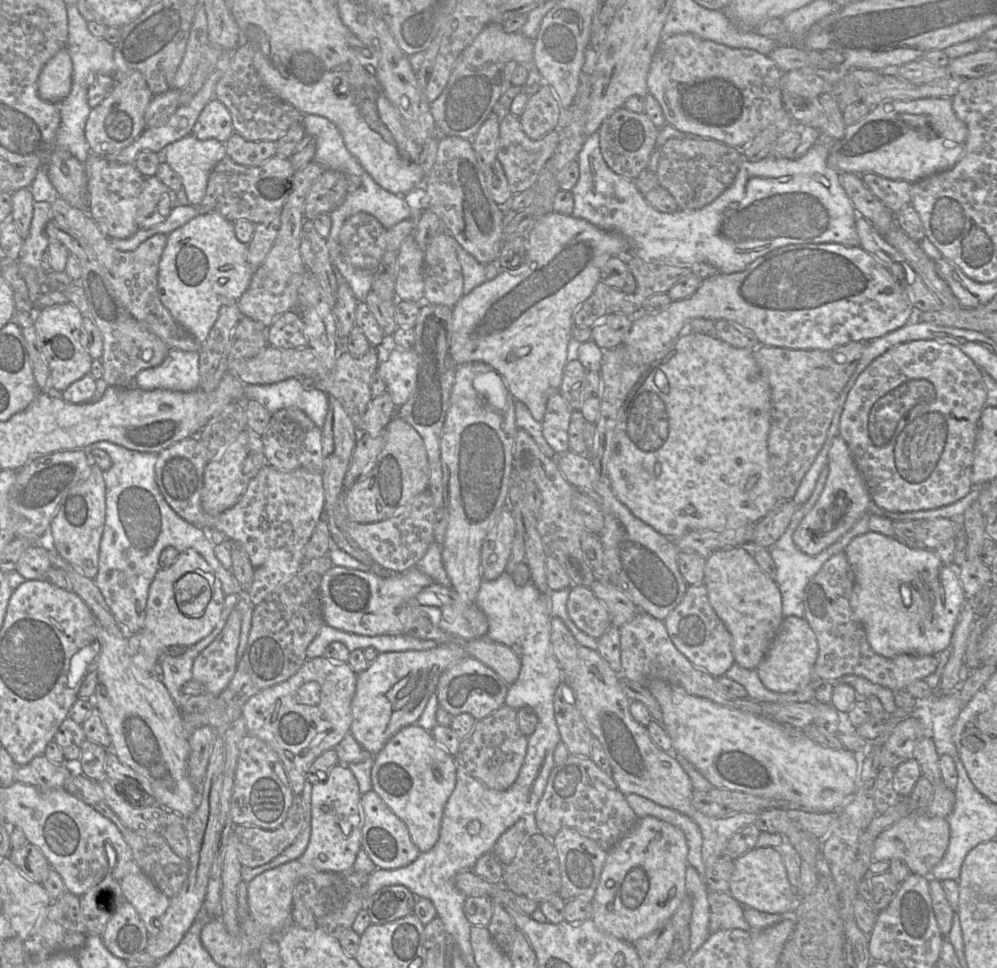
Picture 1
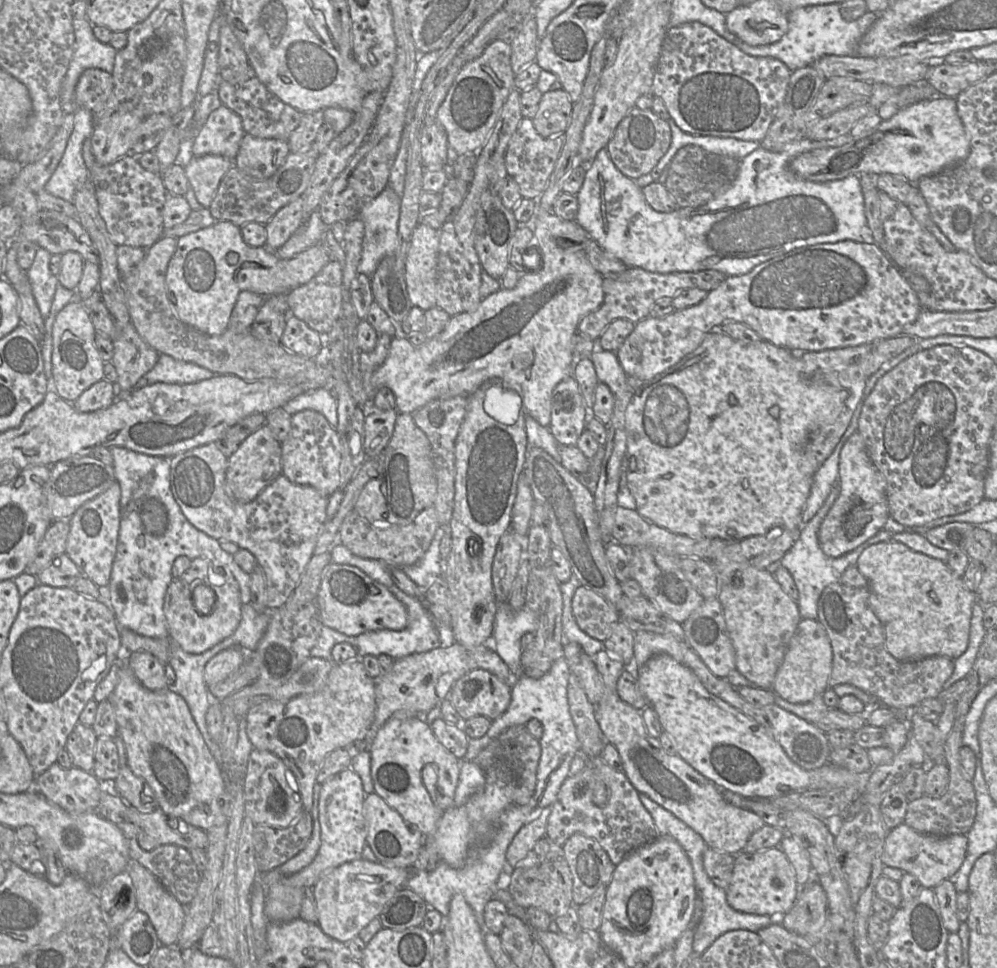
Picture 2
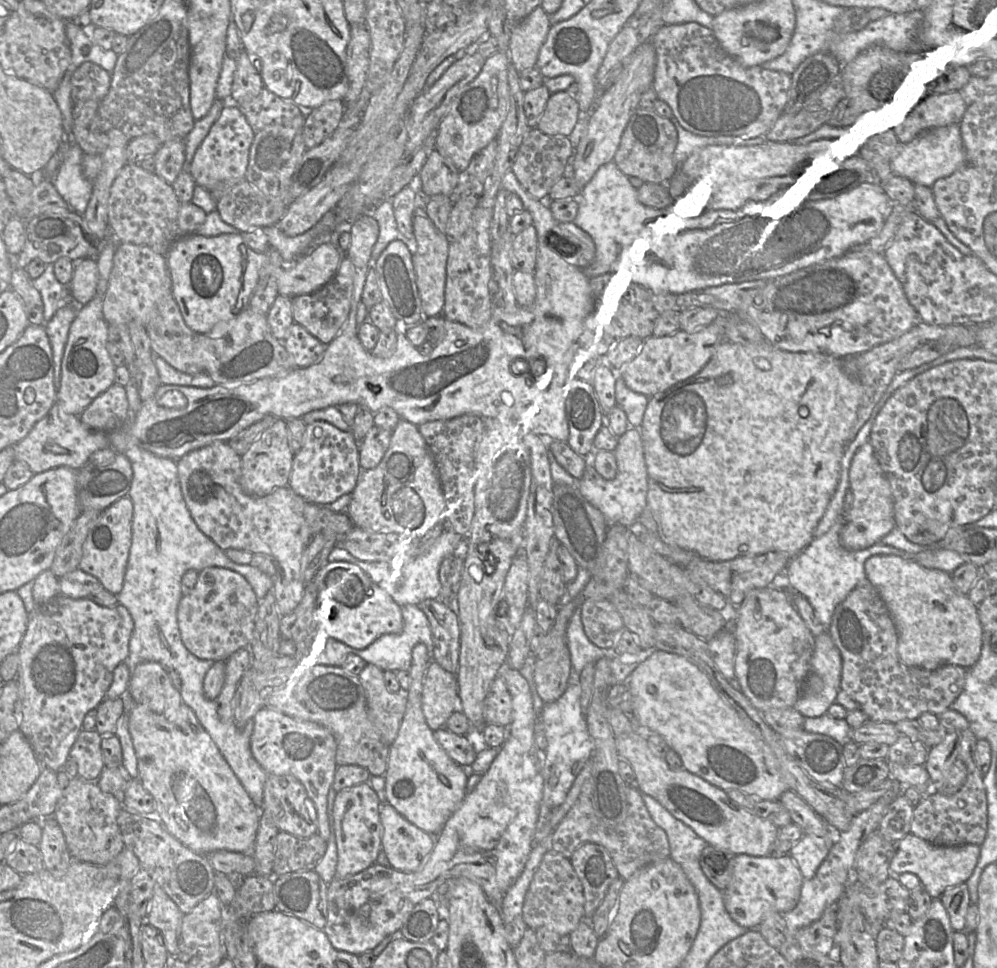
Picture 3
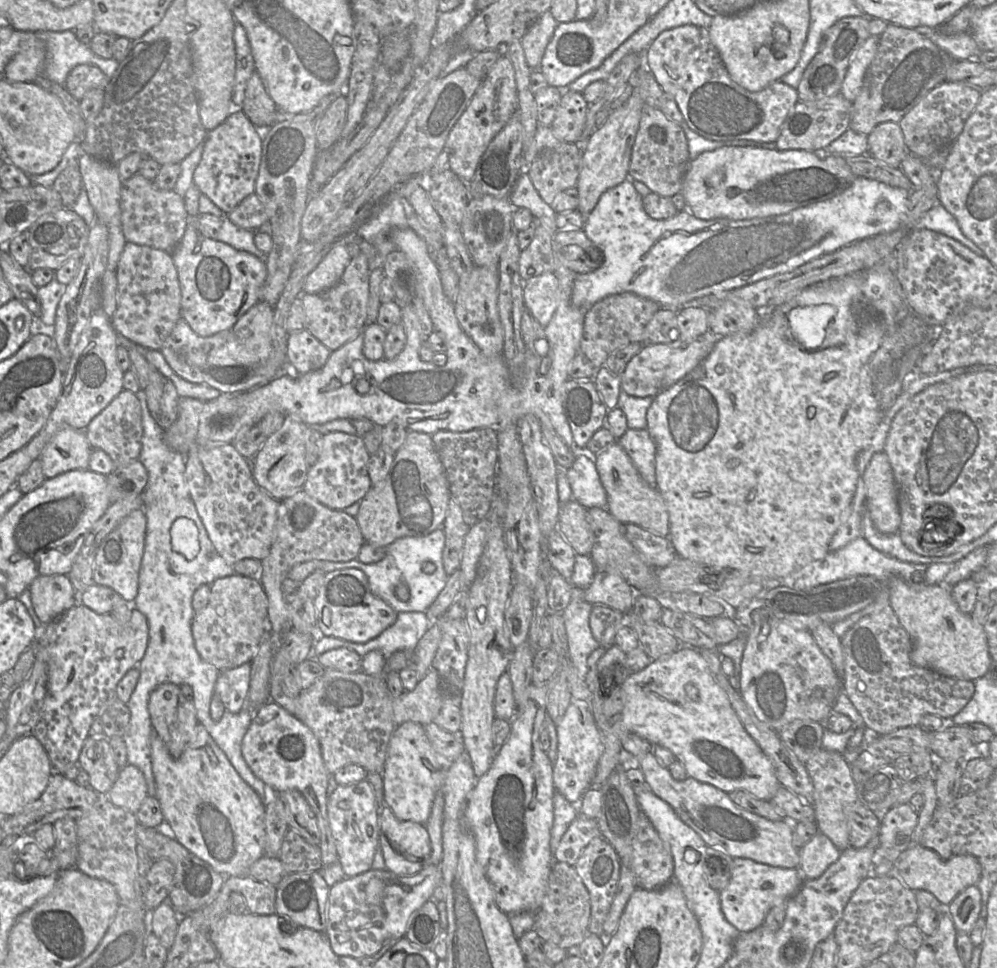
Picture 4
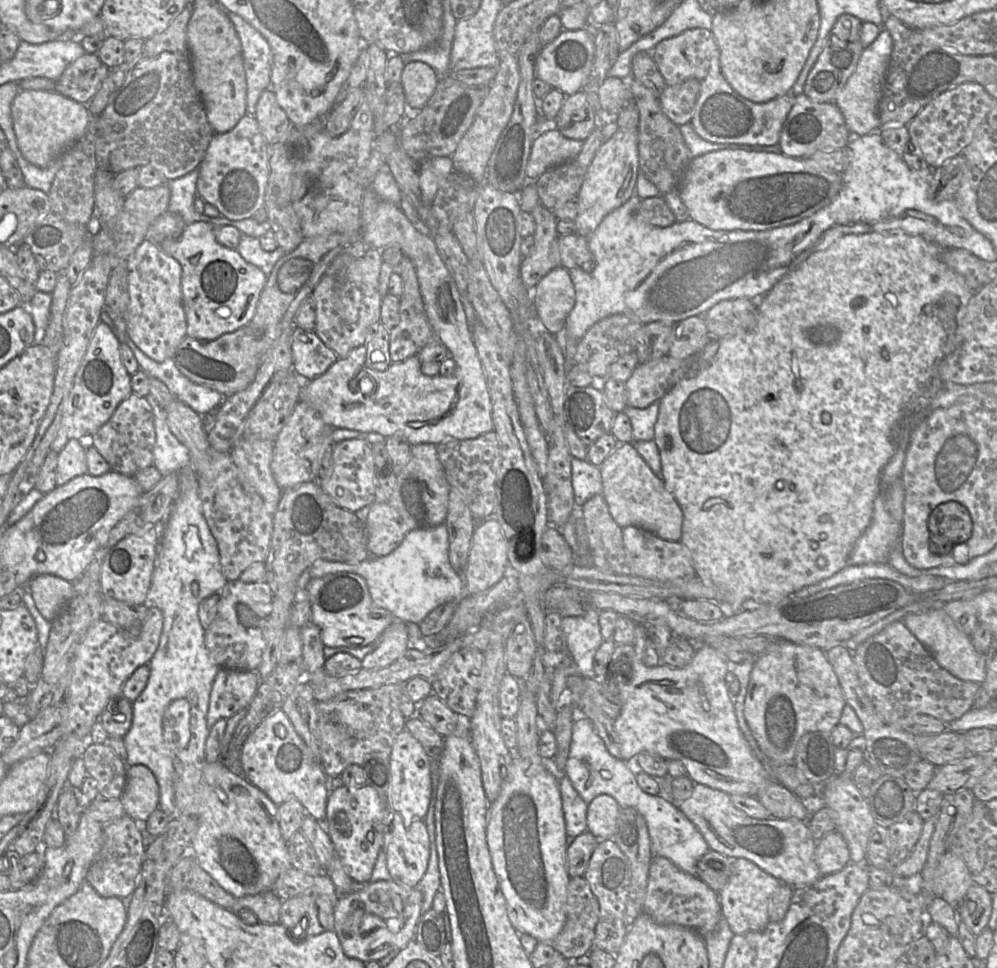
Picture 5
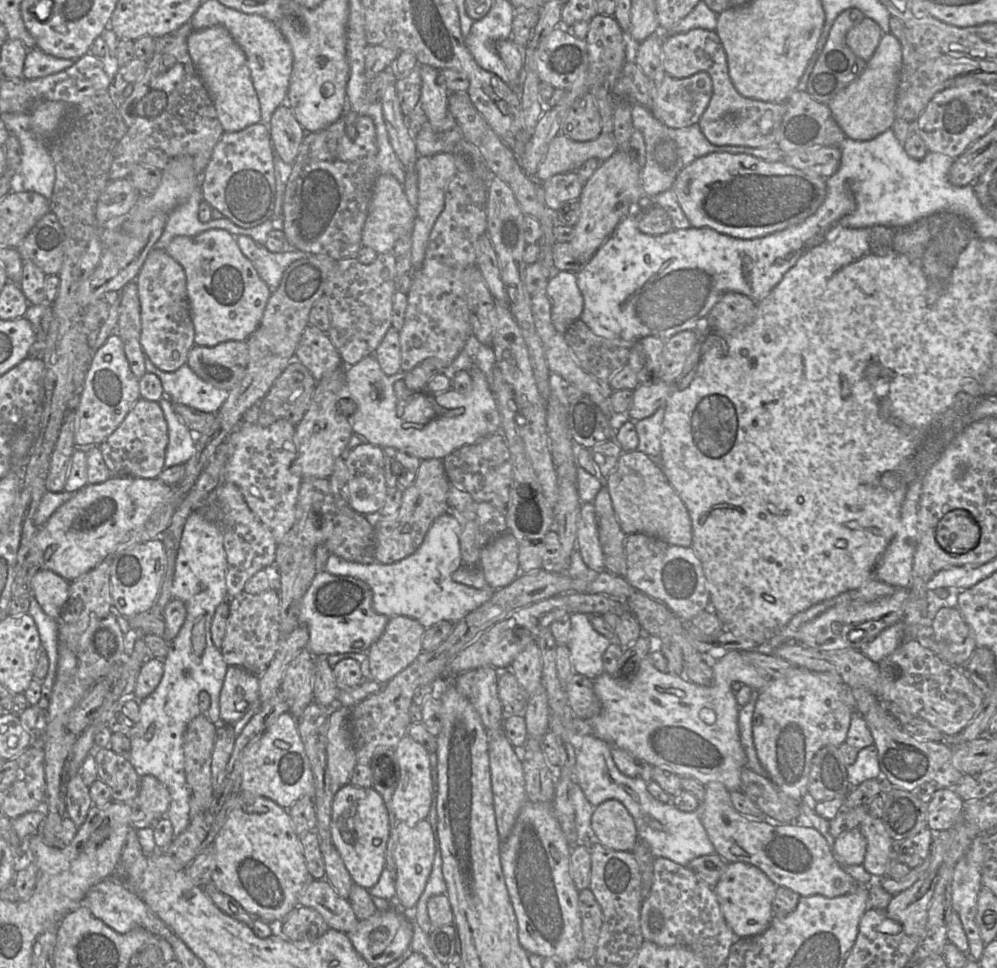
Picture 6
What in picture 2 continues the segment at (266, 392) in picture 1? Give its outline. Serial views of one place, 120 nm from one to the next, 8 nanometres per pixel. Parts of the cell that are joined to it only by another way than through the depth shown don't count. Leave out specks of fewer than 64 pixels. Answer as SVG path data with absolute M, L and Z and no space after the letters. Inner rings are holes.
M317 388L289 400L283 407L293 415L302 410L314 410L322 414L332 427L338 423L337 401L327 388Z

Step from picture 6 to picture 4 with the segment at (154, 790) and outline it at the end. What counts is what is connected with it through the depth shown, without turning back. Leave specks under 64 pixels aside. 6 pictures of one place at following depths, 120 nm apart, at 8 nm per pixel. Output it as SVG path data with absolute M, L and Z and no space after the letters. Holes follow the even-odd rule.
M127 764L120 769L117 780L106 796L115 806L135 814L148 796L142 772L136 766Z

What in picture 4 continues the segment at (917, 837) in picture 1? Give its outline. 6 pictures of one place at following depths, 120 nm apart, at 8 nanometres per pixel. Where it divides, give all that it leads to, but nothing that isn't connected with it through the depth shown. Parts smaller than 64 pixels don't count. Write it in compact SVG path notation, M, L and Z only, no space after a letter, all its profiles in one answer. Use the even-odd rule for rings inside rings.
M912 844L894 862L894 874L886 876L898 876L903 884L911 890L928 891L942 904L948 906L967 887L977 885L981 875L981 865L973 855L957 855L951 858L943 858L935 851L921 844Z

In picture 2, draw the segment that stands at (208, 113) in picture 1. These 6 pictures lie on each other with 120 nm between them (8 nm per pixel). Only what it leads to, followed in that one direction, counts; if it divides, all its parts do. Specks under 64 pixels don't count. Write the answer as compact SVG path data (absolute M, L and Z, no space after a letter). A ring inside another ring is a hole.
M221 104L210 113L205 124L196 132L192 154L221 155L234 161L245 134L240 116Z

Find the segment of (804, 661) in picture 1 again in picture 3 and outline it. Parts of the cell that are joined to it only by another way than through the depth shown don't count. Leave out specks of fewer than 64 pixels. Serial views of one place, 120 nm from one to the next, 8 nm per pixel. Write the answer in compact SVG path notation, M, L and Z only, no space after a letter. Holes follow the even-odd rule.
M828 631L814 637L814 651L802 693L793 708L804 717L827 713L841 690L842 659Z

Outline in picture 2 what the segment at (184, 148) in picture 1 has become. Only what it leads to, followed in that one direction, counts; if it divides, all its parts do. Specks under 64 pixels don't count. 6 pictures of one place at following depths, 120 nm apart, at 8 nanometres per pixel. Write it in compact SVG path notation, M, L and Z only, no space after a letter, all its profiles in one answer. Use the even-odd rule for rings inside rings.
M208 154L193 156L184 166L189 185L204 208L211 205L222 178L233 164L224 156Z

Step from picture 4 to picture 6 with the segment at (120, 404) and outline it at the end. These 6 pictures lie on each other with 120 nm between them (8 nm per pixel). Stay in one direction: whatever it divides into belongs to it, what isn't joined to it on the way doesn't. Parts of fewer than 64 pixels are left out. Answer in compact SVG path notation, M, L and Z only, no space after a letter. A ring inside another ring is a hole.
M141 397L99 448L111 476L156 479L165 468L168 440L168 425L161 406Z

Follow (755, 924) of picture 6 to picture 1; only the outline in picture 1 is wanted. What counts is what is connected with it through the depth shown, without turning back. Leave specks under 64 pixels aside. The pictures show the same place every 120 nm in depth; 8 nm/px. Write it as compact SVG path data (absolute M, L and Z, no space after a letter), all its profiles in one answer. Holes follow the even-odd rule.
M773 847L754 848L734 860L729 893L743 906L771 914L793 912L798 907L798 891L794 895L782 855Z

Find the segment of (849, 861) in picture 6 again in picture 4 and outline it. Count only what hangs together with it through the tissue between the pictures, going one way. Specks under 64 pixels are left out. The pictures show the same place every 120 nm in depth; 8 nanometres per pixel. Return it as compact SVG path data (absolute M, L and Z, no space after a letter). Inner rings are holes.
M818 832L808 843L798 849L801 871L805 879L818 879L835 863L841 851L826 835Z

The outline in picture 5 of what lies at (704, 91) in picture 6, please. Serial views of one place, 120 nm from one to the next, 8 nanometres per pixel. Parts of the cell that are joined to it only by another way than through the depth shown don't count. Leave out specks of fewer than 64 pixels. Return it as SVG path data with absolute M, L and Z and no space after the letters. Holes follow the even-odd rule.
M695 78L677 85L666 86L659 97L664 114L677 126L689 123L700 90L701 84Z

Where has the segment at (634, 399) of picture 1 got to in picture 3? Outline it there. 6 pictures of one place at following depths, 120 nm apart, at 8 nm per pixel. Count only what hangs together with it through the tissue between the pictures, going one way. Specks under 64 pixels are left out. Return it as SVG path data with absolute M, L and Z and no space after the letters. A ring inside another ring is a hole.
M724 339L716 345L708 362L696 374L650 397L639 430L647 468L646 506L657 522L661 536L672 544L712 561L731 560L772 551L784 552L791 560L806 548L813 540L815 529L837 488L841 459L846 448L873 413L862 409L864 388L855 377L852 357L786 351L765 339L751 344Z

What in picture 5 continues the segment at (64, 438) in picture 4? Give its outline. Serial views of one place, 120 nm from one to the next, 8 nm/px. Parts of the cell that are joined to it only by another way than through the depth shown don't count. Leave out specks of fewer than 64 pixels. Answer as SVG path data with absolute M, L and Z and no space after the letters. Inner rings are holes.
M69 439L58 453L56 484L61 486L71 479L87 473L86 448L79 440Z

